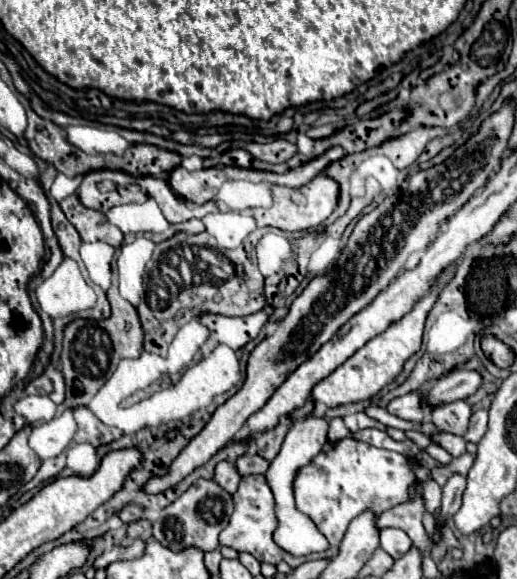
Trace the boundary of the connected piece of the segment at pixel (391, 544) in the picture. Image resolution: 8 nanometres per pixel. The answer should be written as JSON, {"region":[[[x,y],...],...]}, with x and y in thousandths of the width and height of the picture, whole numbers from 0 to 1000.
{"region":[[[737,915],[737,946],[756,957],[760,967],[772,967],[779,957],[791,953],[795,946],[795,929],[779,922],[779,915]]]}

